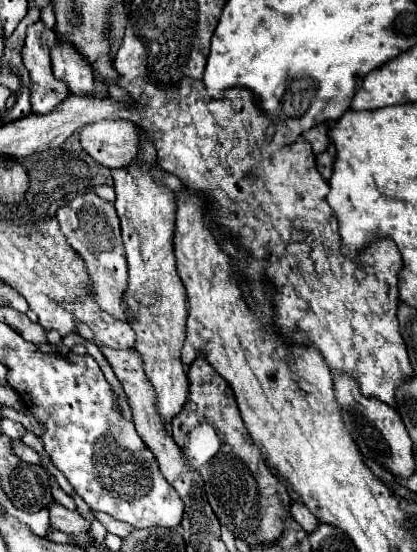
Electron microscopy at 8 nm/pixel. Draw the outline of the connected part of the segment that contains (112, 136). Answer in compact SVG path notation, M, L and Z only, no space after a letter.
M97 121L91 125L85 125L79 131L79 141L81 147L103 167L109 169L119 169L119 167L127 167L135 161L137 153L139 153L139 127L131 121Z

